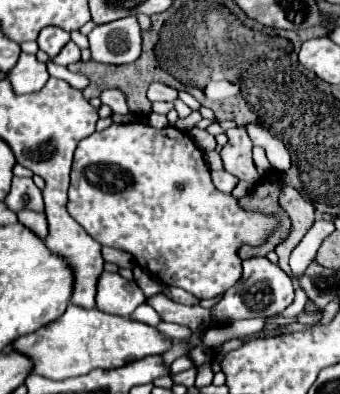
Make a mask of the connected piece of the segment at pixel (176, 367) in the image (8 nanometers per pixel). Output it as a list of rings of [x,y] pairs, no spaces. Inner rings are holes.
[[[183,355],[177,358],[170,366],[170,374],[175,375],[179,372],[188,370],[194,367],[193,361],[190,359],[188,355]]]

